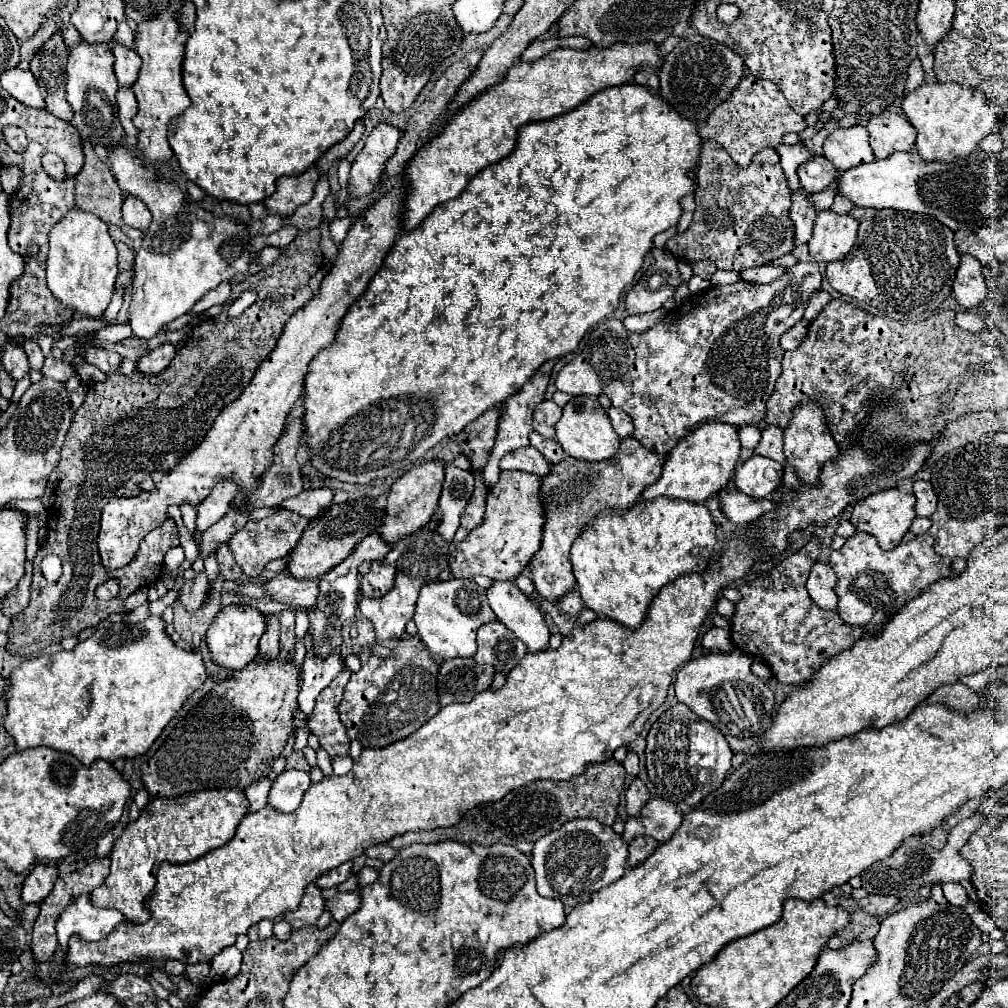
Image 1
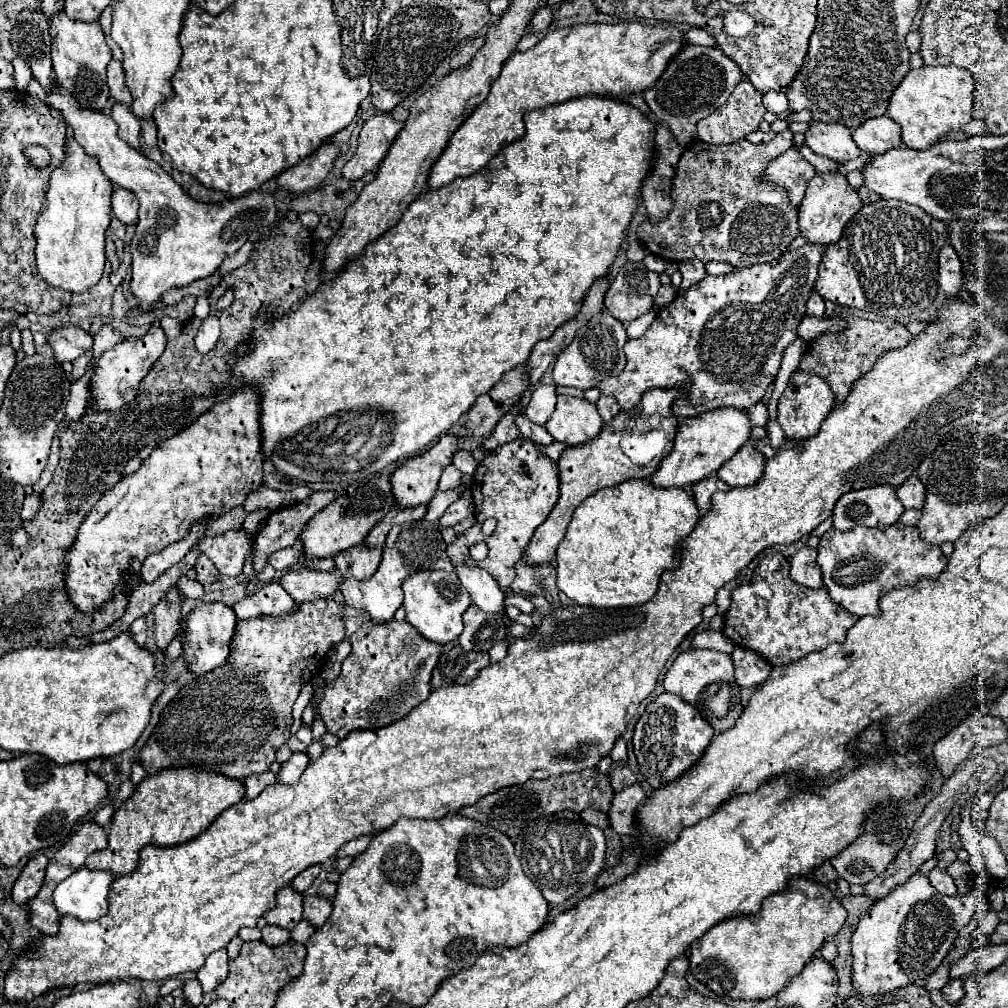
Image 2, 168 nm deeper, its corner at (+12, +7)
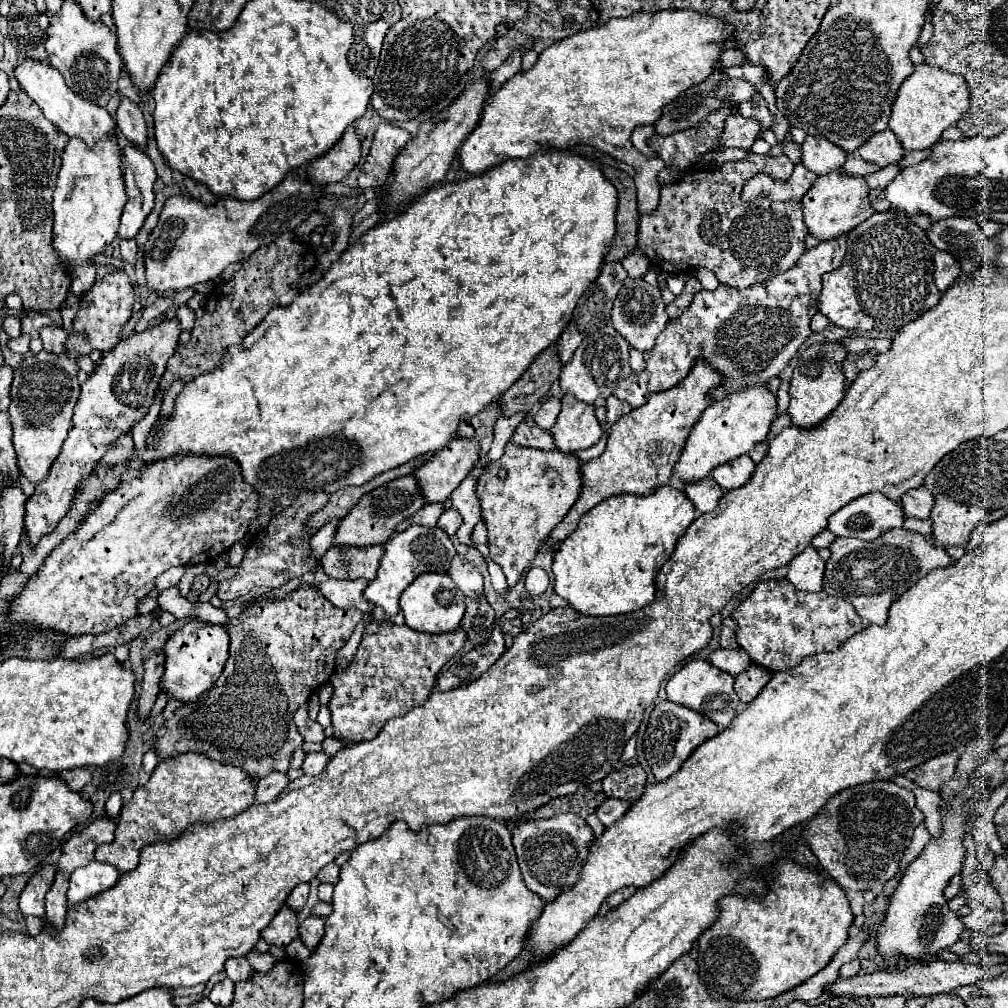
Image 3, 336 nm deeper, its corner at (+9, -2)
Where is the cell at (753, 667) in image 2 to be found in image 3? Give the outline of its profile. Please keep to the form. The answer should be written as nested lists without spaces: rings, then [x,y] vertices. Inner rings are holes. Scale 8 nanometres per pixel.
[[[749,666],[747,672],[739,674],[735,678],[735,692],[739,696],[741,702],[749,704],[753,698],[757,698],[757,694],[765,688],[765,684],[771,680],[771,672],[763,670],[761,666]]]

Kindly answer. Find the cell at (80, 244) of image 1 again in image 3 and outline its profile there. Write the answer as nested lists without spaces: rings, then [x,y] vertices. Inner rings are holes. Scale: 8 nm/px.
[[[117,134],[105,136],[95,146],[87,146],[79,138],[71,138],[61,154],[63,166],[59,170],[57,186],[53,192],[53,246],[69,264],[71,270],[71,292],[75,296],[85,294],[95,282],[93,256],[105,252],[105,248],[115,240],[119,218],[127,202],[123,184],[123,150],[119,148]]]

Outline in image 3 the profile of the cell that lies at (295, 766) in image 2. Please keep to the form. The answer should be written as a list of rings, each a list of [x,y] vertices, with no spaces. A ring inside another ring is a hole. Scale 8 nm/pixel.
[[[311,750],[309,754],[307,754],[307,758],[305,758],[305,762],[303,762],[303,770],[305,770],[305,774],[311,774],[311,776],[317,776],[317,774],[321,774],[323,770],[325,770],[325,766],[327,766],[327,762],[329,762],[331,758],[323,752],[323,750]]]

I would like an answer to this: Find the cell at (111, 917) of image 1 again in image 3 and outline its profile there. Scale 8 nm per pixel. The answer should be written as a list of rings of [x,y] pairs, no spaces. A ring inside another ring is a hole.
[[[93,860],[87,866],[77,868],[71,874],[67,902],[69,902],[69,906],[79,904],[103,890],[109,890],[111,886],[115,886],[117,880],[119,880],[119,872],[115,866]]]

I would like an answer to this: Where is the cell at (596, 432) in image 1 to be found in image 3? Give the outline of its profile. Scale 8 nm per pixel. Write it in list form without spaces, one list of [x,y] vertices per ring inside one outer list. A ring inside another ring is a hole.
[[[571,394],[563,396],[563,408],[551,428],[555,446],[561,452],[577,452],[593,446],[601,438],[601,424],[595,418],[595,406],[579,402]]]

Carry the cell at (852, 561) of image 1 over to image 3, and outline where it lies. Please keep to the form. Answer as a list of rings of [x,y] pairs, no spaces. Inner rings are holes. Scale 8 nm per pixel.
[[[895,528],[871,542],[855,538],[835,538],[829,550],[831,558],[827,560],[823,590],[829,596],[849,600],[855,612],[867,624],[879,626],[887,622],[889,606],[919,578],[927,576],[933,568],[953,564],[953,558],[947,554],[947,550],[943,546],[935,546],[931,536],[923,536],[905,528]]]

